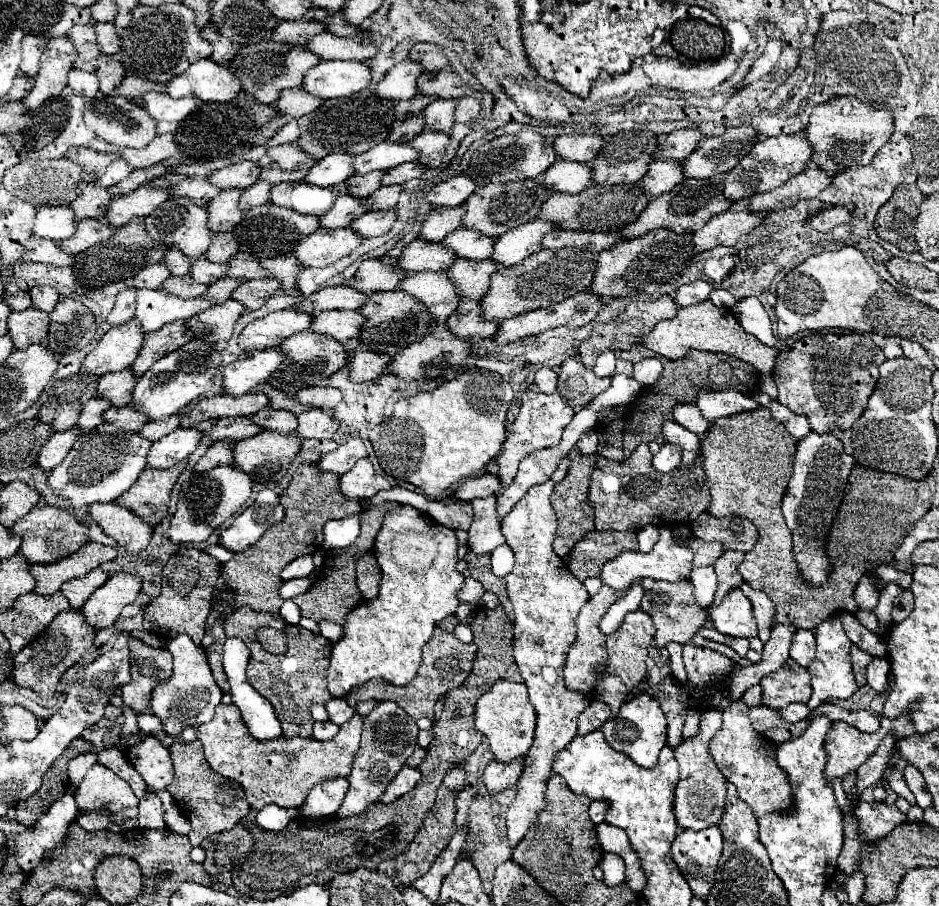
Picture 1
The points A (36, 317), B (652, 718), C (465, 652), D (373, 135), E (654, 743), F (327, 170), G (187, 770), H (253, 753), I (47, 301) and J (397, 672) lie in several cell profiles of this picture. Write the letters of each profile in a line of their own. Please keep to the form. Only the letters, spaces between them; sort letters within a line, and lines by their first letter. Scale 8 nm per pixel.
A
B E
C
D
F
G
H
I
J

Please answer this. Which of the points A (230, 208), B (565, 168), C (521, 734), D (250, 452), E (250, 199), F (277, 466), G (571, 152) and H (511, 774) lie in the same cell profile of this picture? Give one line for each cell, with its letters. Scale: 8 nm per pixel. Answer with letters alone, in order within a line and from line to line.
A
B
C
D F
E
G
H

